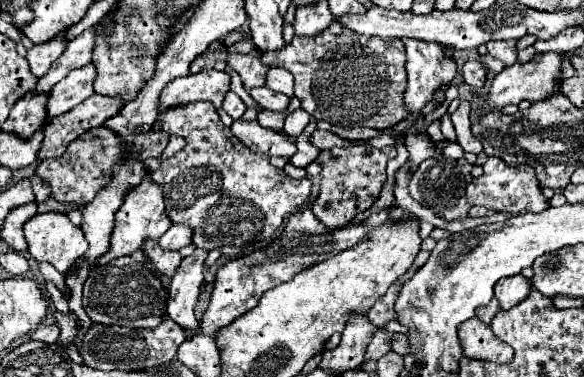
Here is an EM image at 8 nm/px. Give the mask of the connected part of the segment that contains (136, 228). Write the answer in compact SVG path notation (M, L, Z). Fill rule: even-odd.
M144 177L142 183L138 187L134 187L128 195L124 205L118 209L116 213L116 227L110 239L110 251L106 255L102 255L96 263L104 265L110 259L118 259L122 255L130 255L134 251L138 251L144 243L144 239L152 237L152 239L160 239L162 233L166 229L170 229L170 219L166 219L166 211L164 211L164 197L162 197L162 187L158 187L150 177Z

